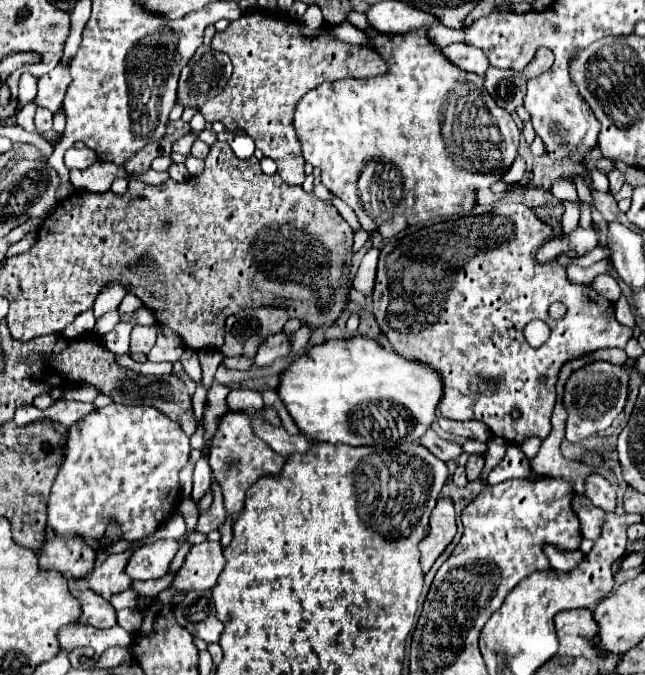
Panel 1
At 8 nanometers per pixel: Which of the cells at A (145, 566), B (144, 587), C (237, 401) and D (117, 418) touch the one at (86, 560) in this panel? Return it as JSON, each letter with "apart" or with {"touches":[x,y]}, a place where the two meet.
{"A":"apart","B":"apart","C":"apart","D":{"touches":[72,534]}}

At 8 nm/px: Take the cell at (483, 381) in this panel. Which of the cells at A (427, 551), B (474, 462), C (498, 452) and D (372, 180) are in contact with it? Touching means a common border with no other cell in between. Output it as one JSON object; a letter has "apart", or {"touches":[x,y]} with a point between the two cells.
{"A":"apart","B":"apart","C":{"touches":[500,439]},"D":{"touches":[451,217]}}

